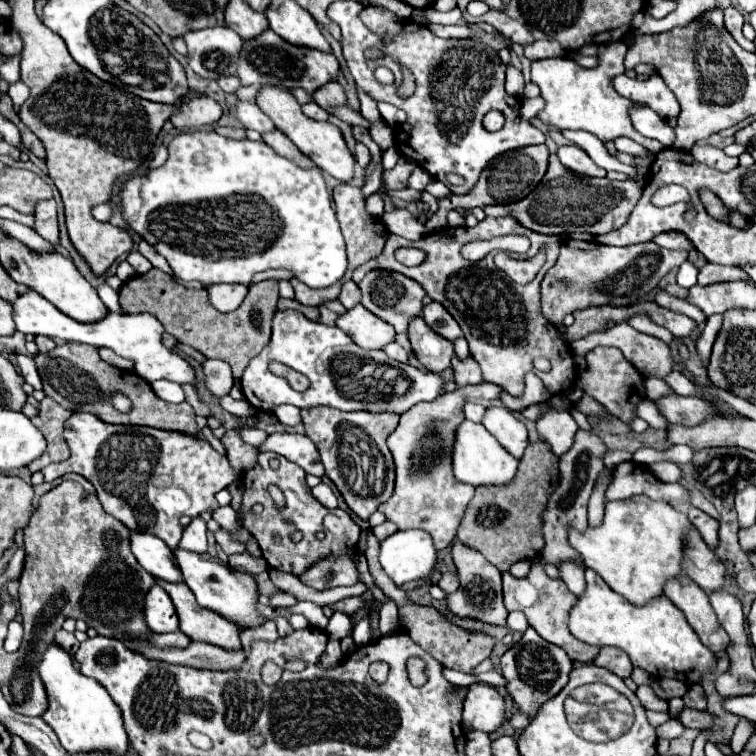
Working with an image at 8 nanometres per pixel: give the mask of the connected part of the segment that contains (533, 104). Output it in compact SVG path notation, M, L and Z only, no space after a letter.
M526 98L522 102L522 108L520 108L520 118L524 120L530 120L538 114L538 110L544 108L544 100L542 98Z

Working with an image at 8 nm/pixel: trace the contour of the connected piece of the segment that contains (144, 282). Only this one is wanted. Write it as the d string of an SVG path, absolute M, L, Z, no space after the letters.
M152 268L146 274L138 274L122 284L120 308L124 312L150 312L154 314L180 344L188 344L200 350L206 358L218 358L232 366L234 378L240 378L248 362L268 344L272 332L272 314L278 302L278 282L264 280L250 286L250 292L242 306L234 312L222 314L208 302L206 290L188 290L176 284L168 274Z

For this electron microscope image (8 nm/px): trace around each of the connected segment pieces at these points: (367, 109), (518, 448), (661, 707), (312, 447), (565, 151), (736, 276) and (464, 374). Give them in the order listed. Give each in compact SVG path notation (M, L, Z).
M358 90L358 96L360 96L360 112L362 112L362 116L364 114L380 114L377 102L374 102L368 94L364 94L362 90Z
M488 408L482 424L516 460L522 458L528 446L526 426L508 408Z
M640 685L636 695L647 710L668 711L668 701L657 697L650 685Z
M274 432L258 446L260 452L276 452L288 458L290 462L304 468L308 474L324 476L324 466L320 462L320 452L316 444L302 434L288 434L288 432Z
M574 144L560 146L558 148L558 158L572 172L588 174L588 176L606 176L606 170L600 168L600 166L596 166L594 160L582 148L578 148Z
M706 264L698 274L700 286L710 286L718 282L734 282L734 280L748 280L748 274L739 267L716 266L716 264Z
M454 356L454 362L452 362L452 368L454 368L454 378L456 378L456 386L468 386L468 384L480 384L482 382L482 372L480 372L480 366L476 364L474 358L468 358L468 360L458 360Z

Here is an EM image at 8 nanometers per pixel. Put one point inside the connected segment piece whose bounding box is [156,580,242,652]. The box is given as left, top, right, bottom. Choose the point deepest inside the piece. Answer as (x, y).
(198, 624)

